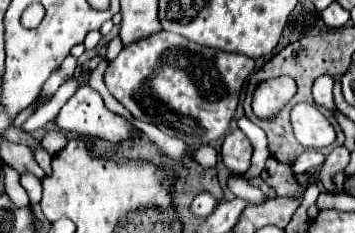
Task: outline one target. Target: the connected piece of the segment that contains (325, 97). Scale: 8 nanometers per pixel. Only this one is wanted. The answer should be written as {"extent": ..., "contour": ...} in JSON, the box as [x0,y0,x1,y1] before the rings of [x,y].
{"extent":[313,76,335,110],"contour":[[[319,76],[313,84],[313,98],[319,106],[327,108],[327,110],[333,110],[335,104],[333,104],[333,78],[331,76]]]}

